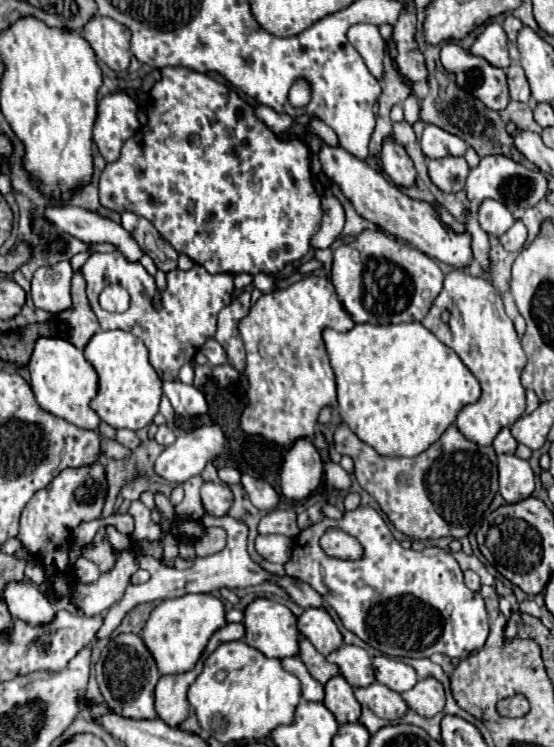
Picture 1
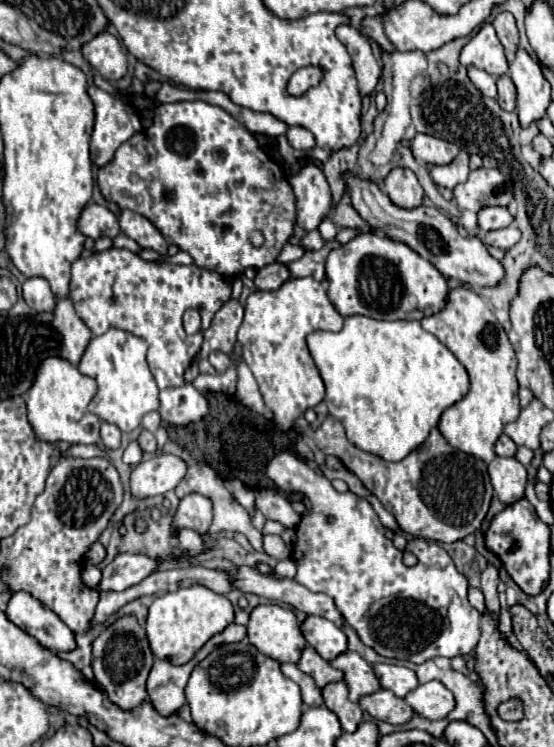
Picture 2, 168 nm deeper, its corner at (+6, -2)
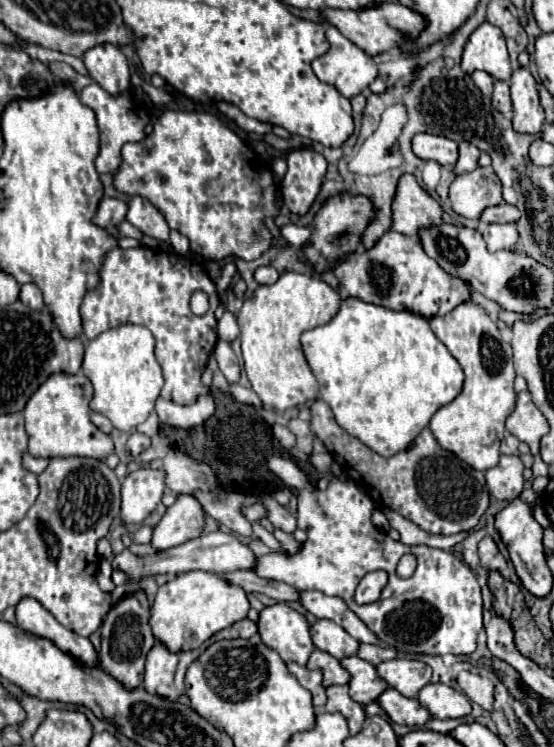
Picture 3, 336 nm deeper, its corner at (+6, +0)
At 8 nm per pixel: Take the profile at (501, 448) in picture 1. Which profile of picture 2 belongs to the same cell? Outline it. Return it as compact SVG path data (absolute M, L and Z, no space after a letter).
M500 435L498 441L496 441L496 447L494 447L496 455L502 455L502 457L512 457L516 453L516 443L508 437L508 435Z

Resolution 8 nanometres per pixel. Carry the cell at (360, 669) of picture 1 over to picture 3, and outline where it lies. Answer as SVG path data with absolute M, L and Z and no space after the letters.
M356 655L342 659L342 667L352 675L352 679L348 683L350 695L360 705L368 705L368 703L376 701L388 687L388 683L378 677L376 667Z

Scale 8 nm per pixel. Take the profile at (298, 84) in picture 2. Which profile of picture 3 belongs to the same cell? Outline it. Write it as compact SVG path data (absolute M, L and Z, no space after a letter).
M326 25L326 39L330 43L330 49L312 61L312 71L314 75L322 81L322 83L328 83L328 85L334 85L340 95L344 95L346 99L366 91L366 87L378 77L378 69L372 61L370 55L366 55L362 49L358 49L350 39L346 39L336 27L332 25Z

